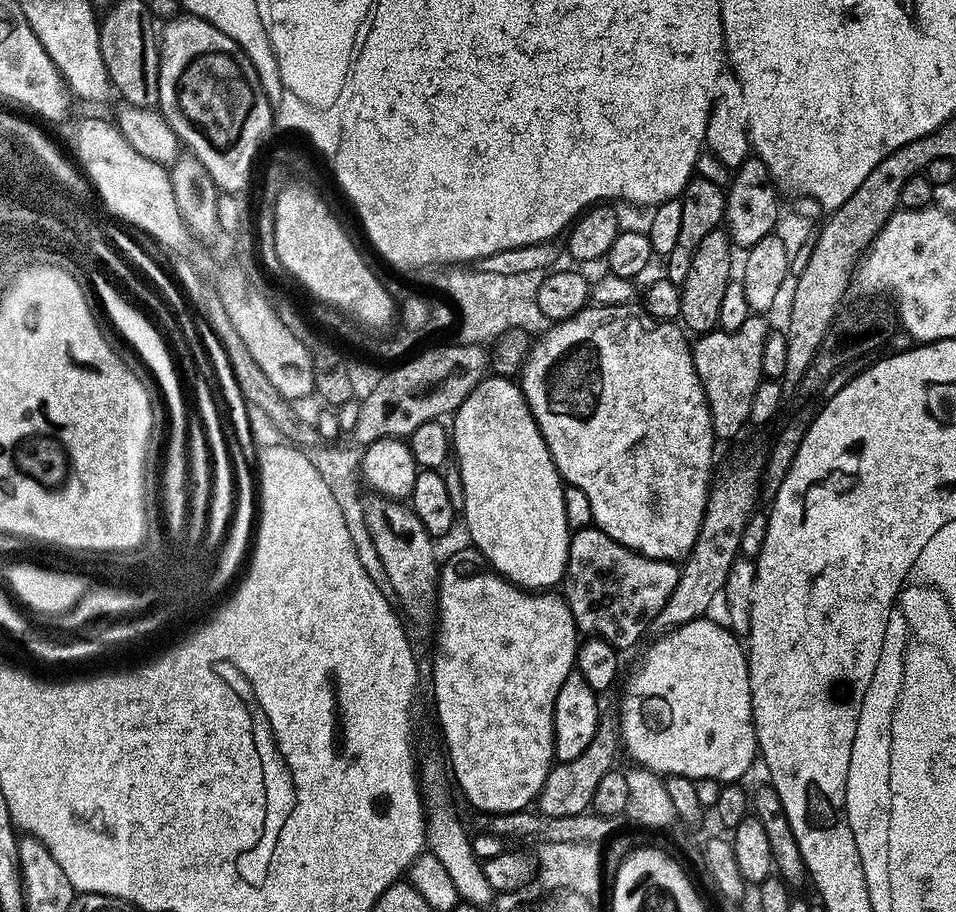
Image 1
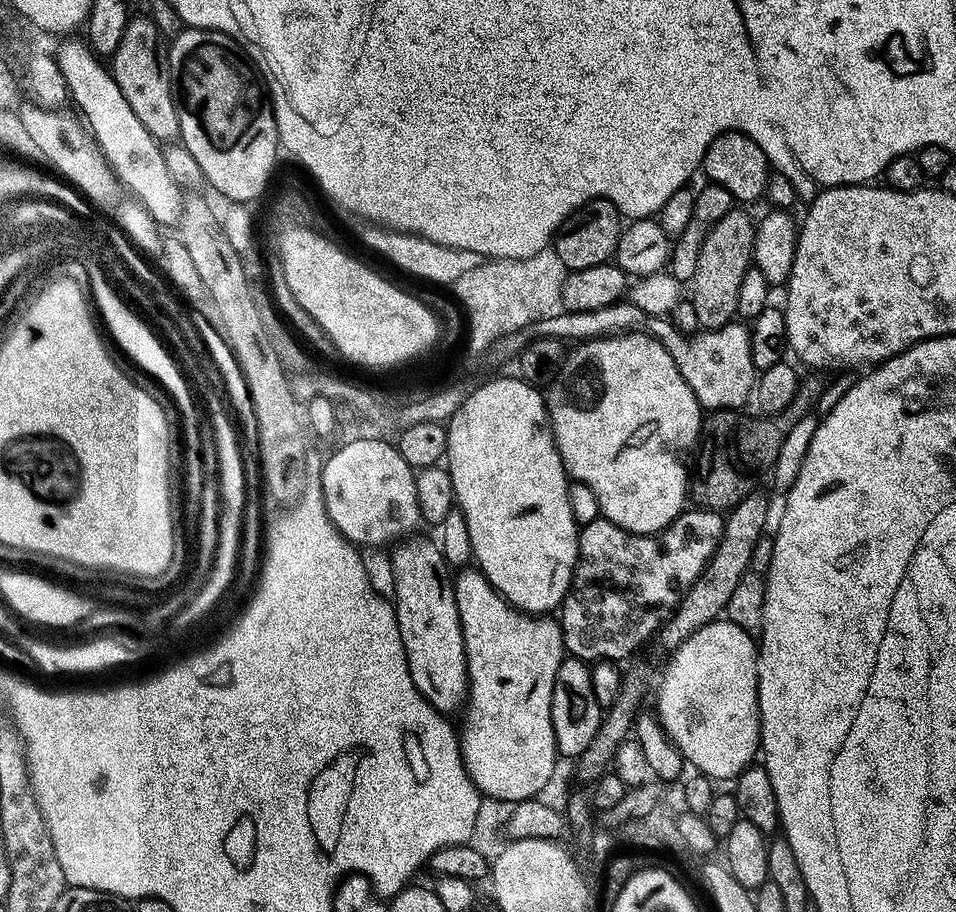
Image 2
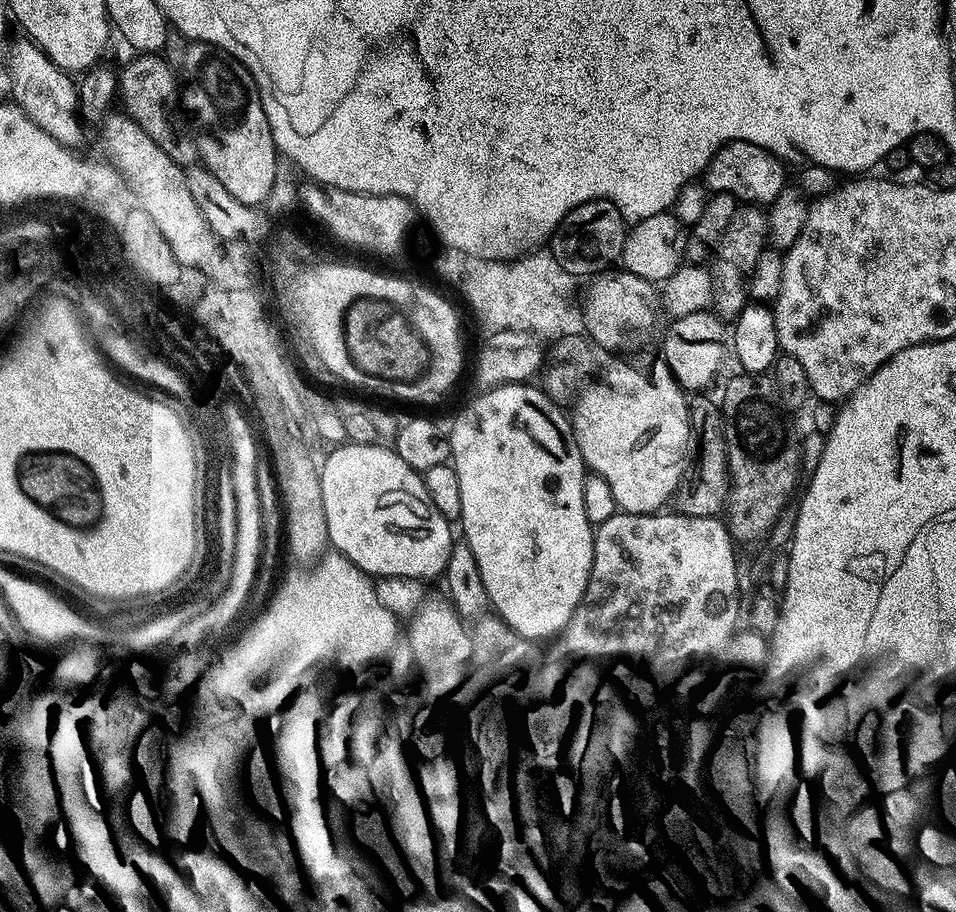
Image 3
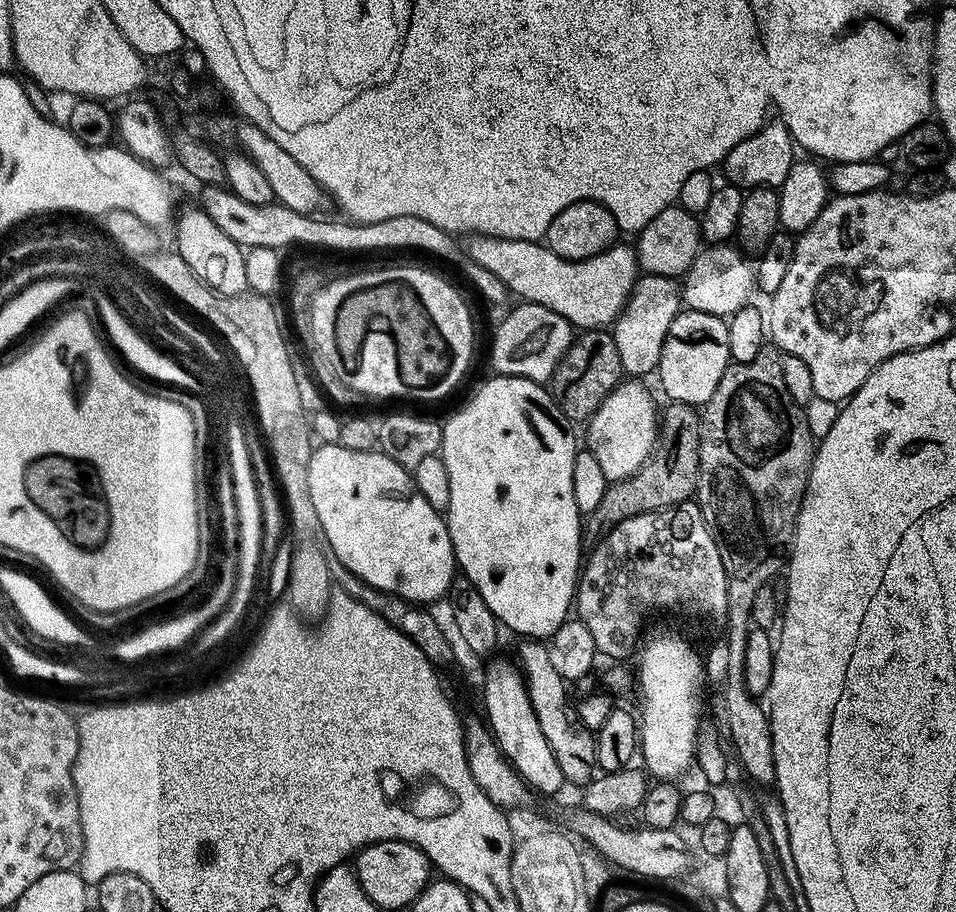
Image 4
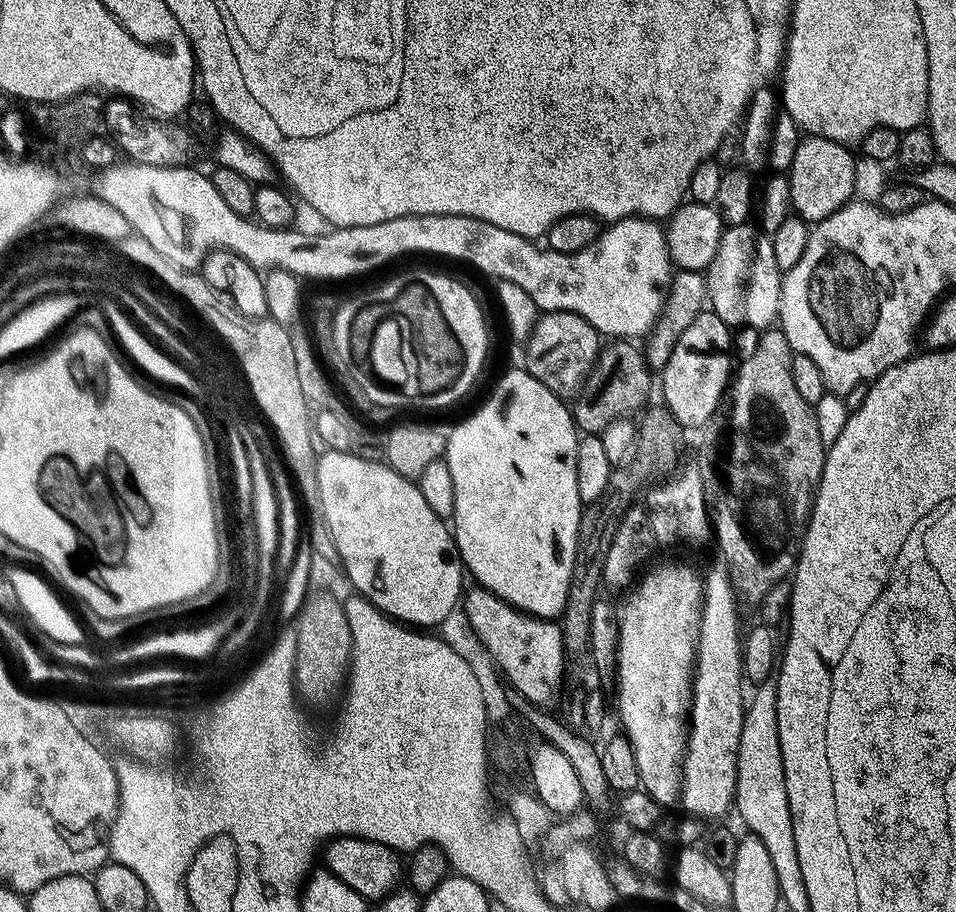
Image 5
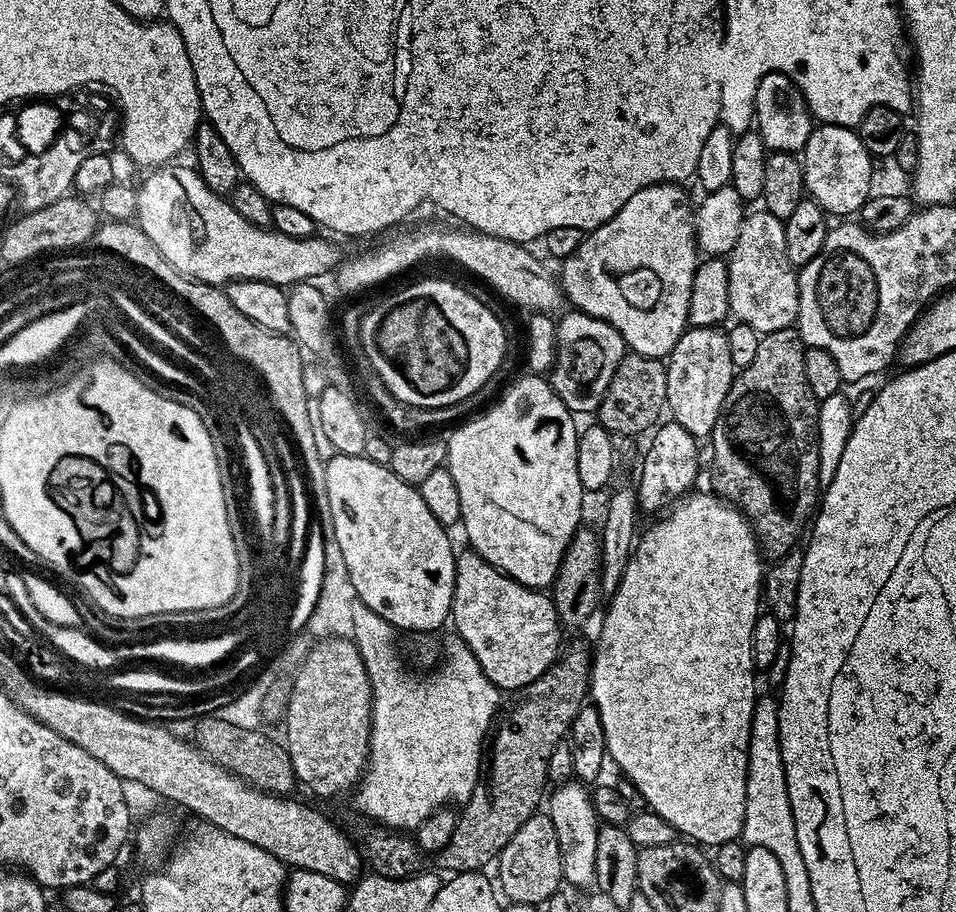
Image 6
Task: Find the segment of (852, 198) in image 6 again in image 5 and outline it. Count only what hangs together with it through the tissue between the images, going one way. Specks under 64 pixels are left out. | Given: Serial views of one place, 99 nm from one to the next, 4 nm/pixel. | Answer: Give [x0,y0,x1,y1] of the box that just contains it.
[788,135,855,224]

